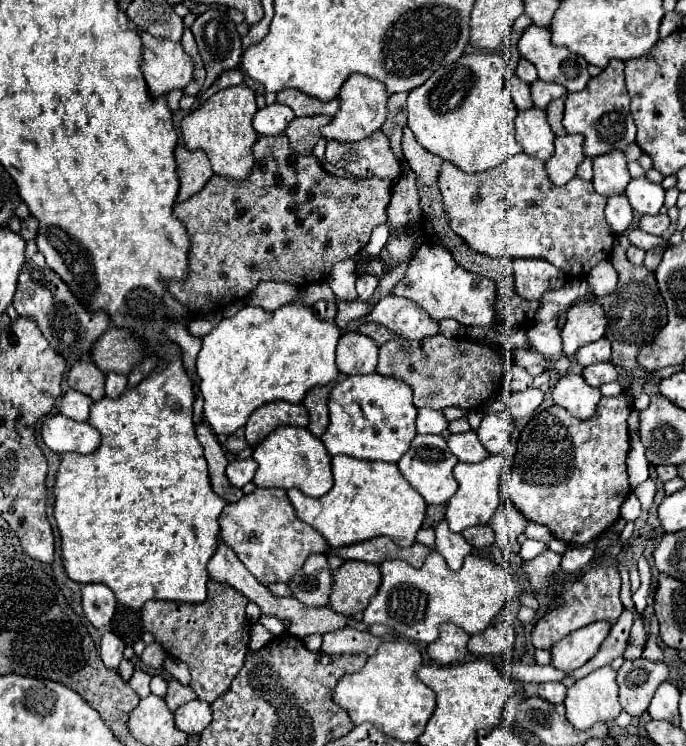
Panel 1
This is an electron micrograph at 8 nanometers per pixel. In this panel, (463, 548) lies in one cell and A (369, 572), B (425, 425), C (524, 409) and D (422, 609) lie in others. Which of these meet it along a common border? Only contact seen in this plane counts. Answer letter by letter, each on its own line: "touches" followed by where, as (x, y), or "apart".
A: apart
B: apart
C: apart
D: touches (447, 562)

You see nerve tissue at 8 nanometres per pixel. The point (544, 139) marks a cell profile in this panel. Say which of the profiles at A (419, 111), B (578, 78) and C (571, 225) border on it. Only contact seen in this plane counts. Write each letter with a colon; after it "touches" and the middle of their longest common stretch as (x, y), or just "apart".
A: touches (516, 133)
B: apart
C: touches (533, 157)

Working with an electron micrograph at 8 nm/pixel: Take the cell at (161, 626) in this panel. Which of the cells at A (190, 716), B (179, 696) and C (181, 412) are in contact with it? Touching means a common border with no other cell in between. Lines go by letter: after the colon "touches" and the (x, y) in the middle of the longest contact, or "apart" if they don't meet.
A: touches (203, 700)
B: touches (193, 691)
C: touches (179, 601)

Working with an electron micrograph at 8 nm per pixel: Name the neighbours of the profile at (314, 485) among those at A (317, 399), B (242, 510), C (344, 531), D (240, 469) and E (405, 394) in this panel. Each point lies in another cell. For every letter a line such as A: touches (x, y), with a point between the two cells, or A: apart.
A: touches (312, 433)
B: touches (272, 487)
C: touches (320, 495)
D: touches (256, 467)
E: touches (325, 447)

